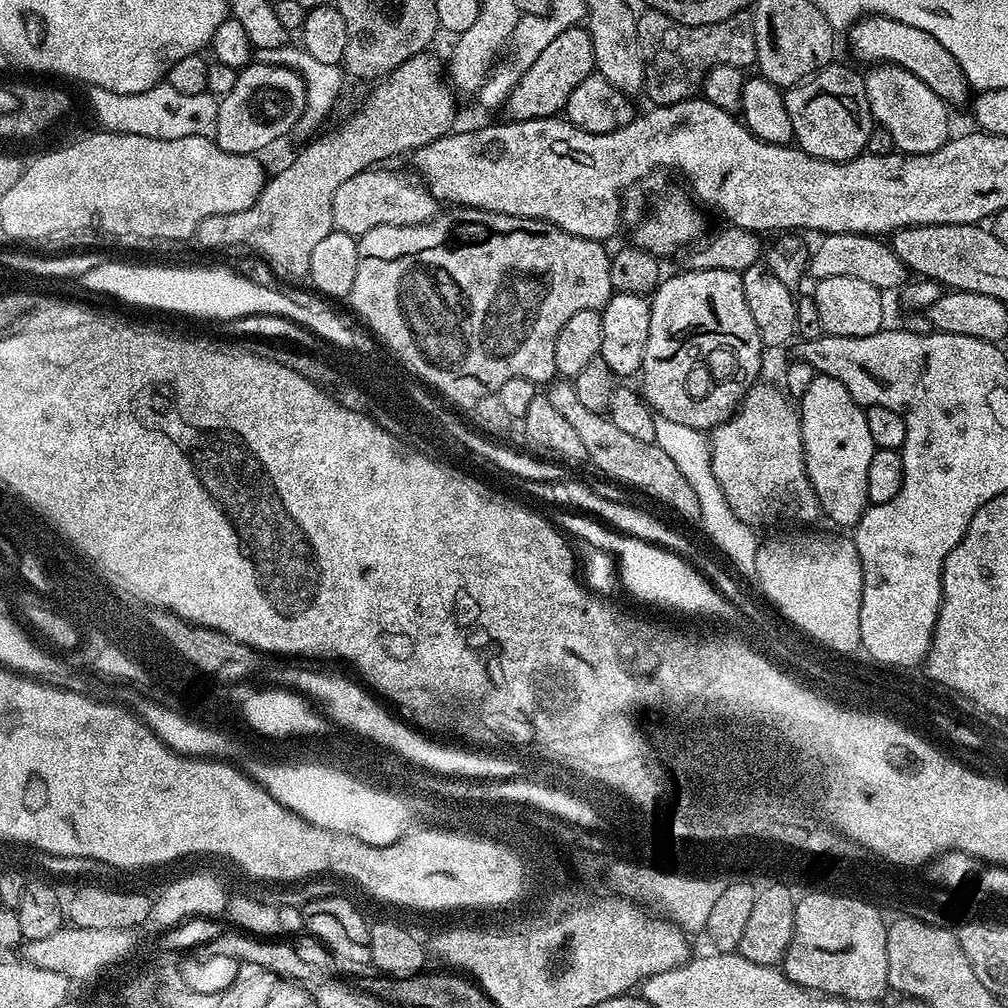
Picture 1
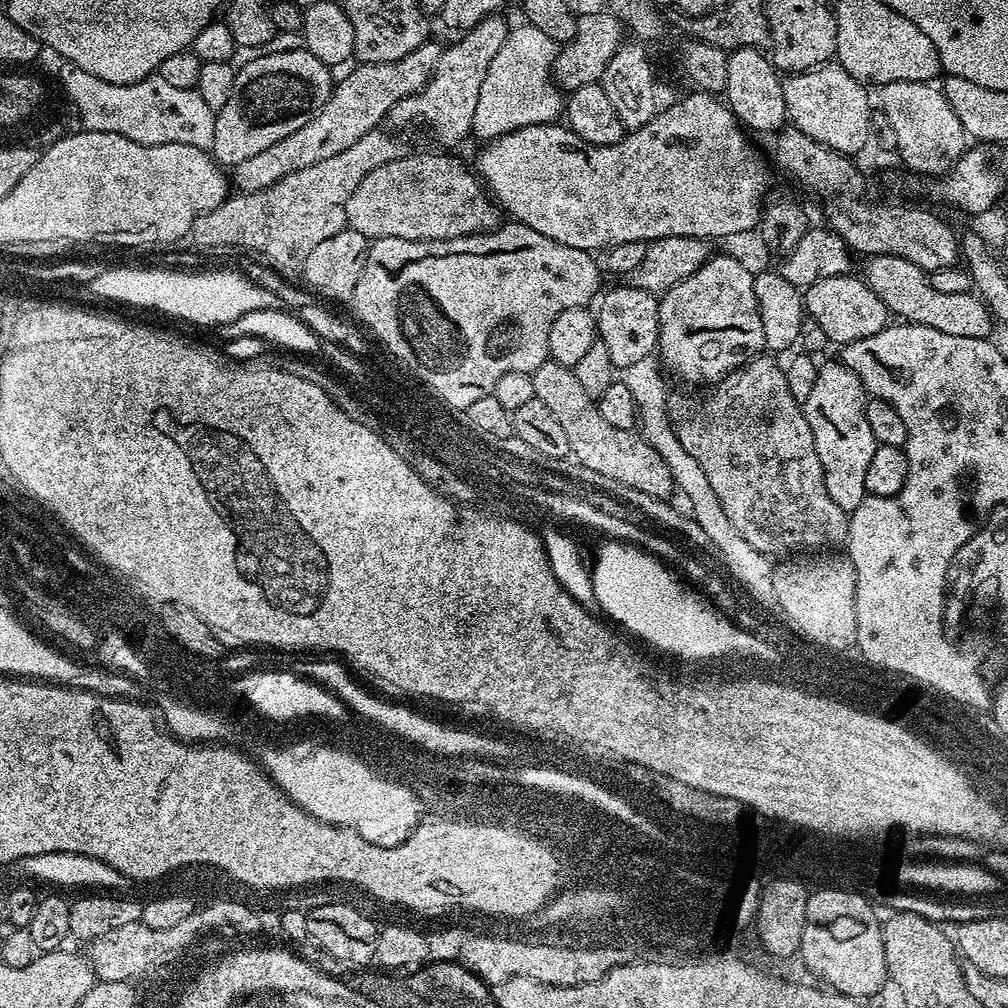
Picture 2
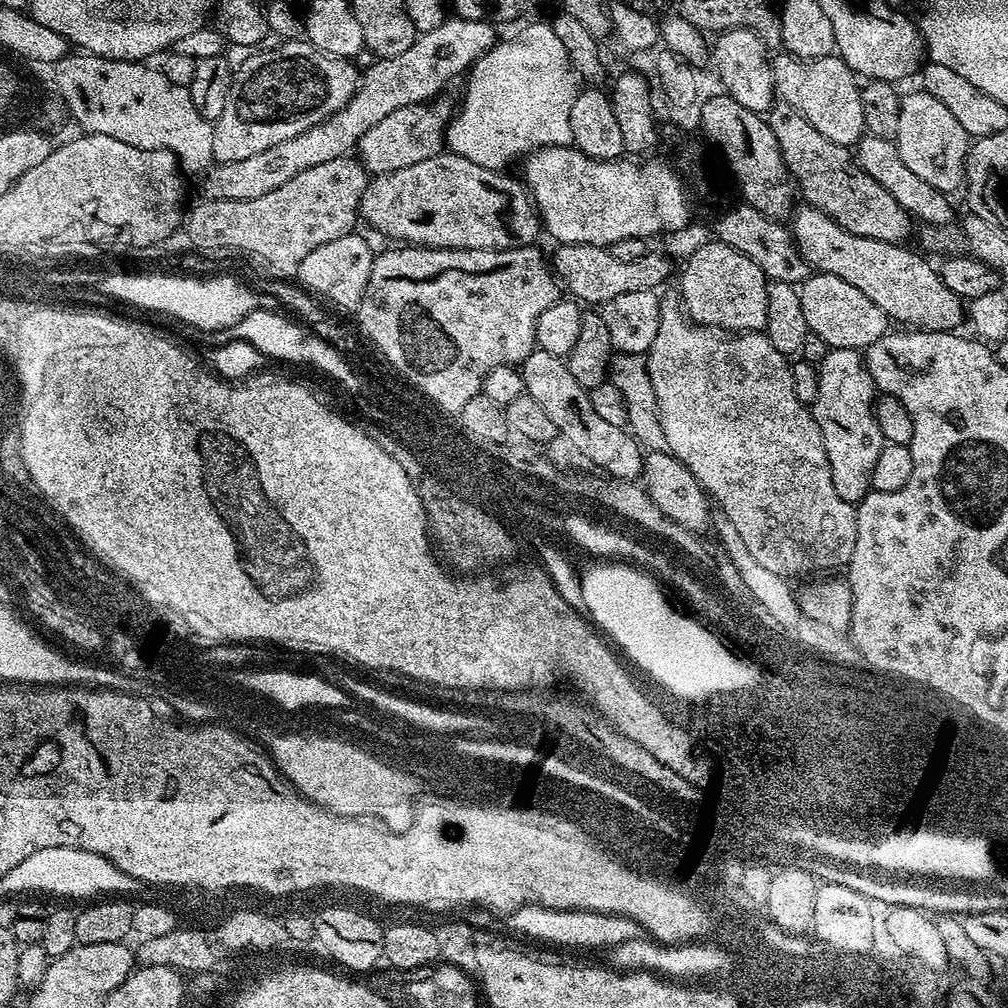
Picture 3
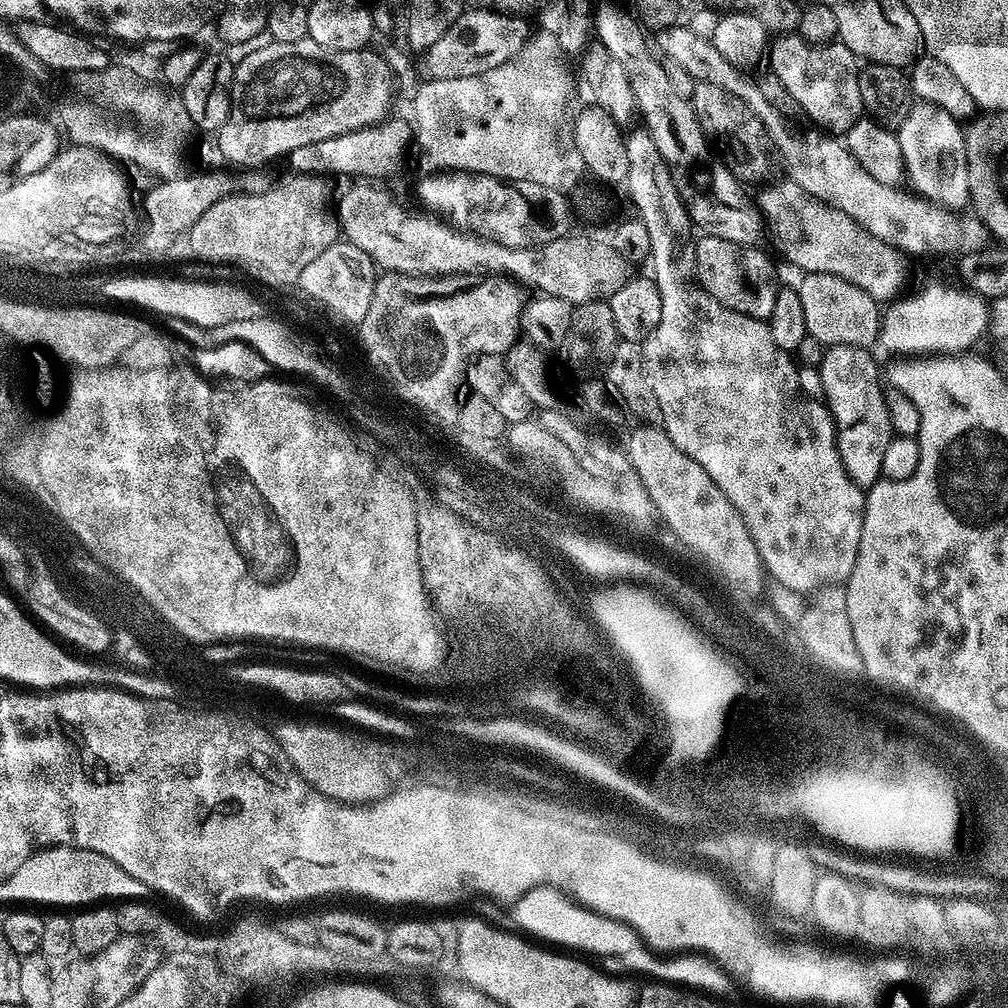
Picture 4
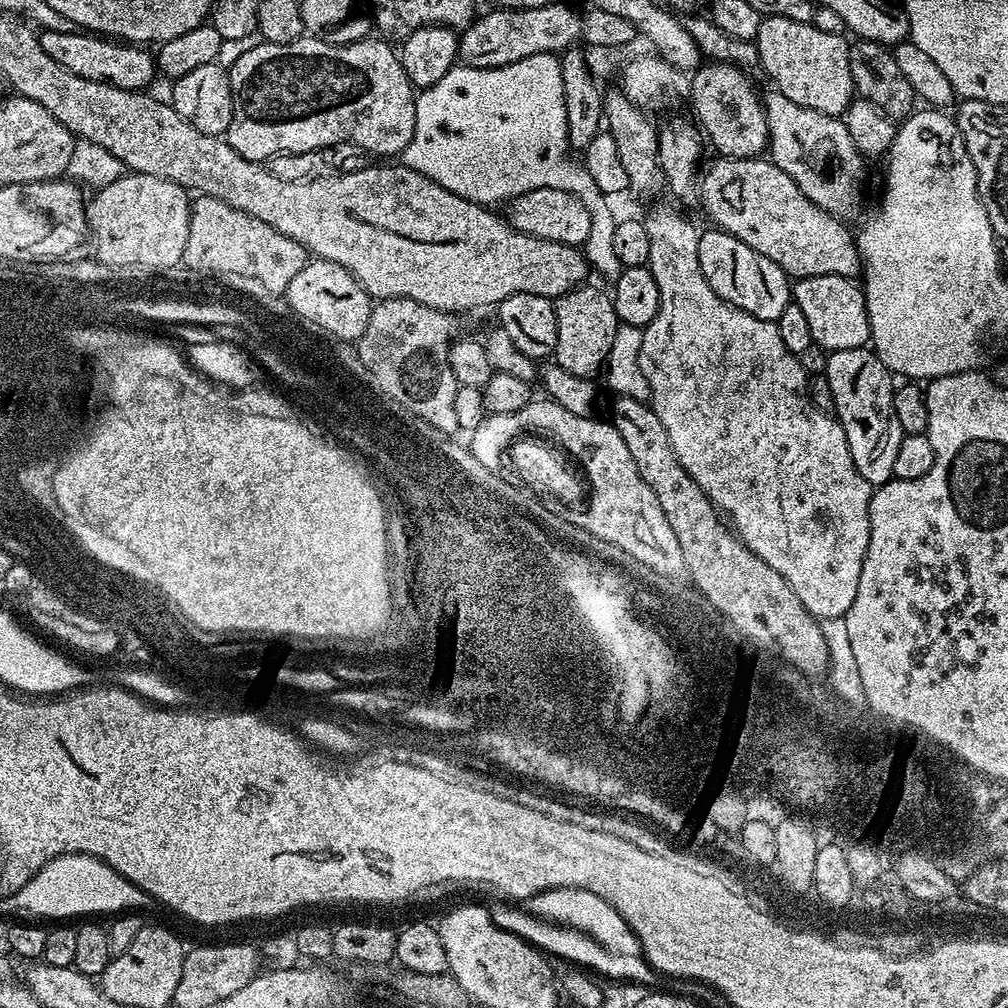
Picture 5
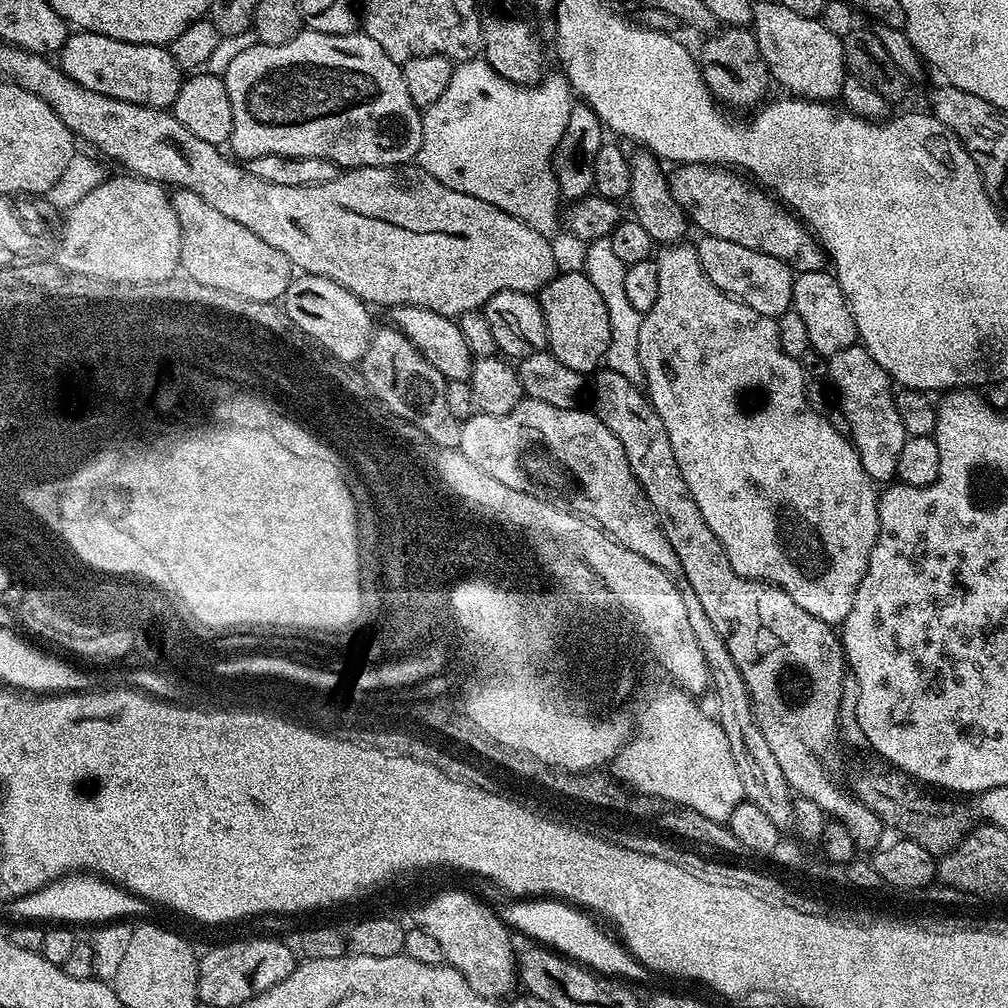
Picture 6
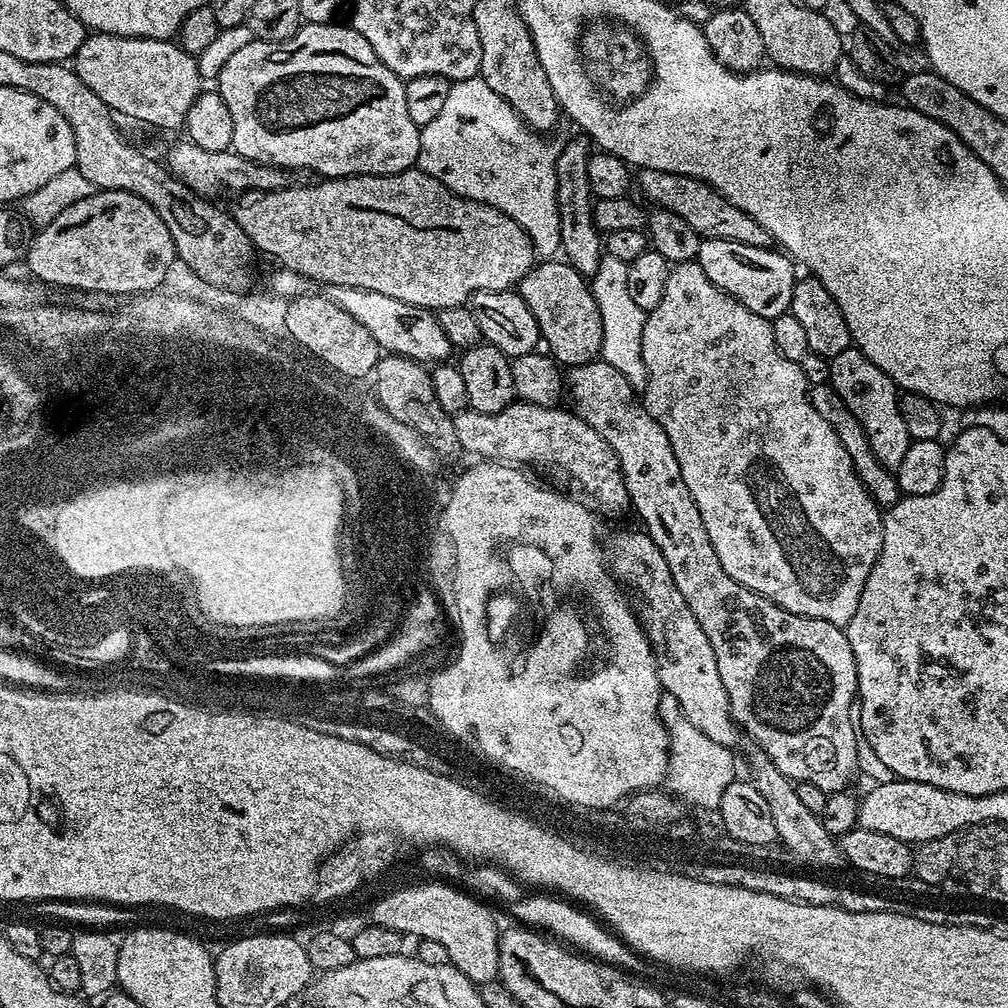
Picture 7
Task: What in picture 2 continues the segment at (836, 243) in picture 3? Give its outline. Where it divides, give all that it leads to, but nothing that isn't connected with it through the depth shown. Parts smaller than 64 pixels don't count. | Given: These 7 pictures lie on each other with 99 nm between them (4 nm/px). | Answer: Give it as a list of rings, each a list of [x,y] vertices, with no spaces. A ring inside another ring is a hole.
[[[890,256],[867,257],[862,279],[882,298],[891,315],[902,314],[910,324],[930,326],[930,330],[942,330],[942,334],[954,334],[958,338],[987,340],[993,334],[994,317],[975,291],[962,294],[945,294],[934,290],[928,281],[928,272],[904,258]]]

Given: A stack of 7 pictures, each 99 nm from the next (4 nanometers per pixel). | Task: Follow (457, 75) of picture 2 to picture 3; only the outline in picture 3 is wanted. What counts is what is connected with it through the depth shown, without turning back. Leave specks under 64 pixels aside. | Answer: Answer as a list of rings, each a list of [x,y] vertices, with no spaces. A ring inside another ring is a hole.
[[[440,103],[399,108],[394,110],[394,114],[386,114],[382,122],[366,130],[358,145],[358,159],[364,169],[369,174],[406,170],[406,166],[414,166],[414,162],[426,162],[426,158],[434,158],[445,151],[446,125],[450,120],[450,111]]]

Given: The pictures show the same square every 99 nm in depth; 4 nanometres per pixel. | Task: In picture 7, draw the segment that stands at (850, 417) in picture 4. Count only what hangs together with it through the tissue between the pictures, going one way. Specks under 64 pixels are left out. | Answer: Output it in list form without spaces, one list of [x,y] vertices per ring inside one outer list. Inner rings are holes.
[[[855,346],[831,357],[830,374],[832,388],[838,390],[850,414],[854,414],[854,418],[858,418],[862,424],[862,430],[870,442],[870,450],[874,450],[874,458],[878,458],[884,468],[896,469],[913,442],[906,430],[906,422],[902,422],[896,383]]]

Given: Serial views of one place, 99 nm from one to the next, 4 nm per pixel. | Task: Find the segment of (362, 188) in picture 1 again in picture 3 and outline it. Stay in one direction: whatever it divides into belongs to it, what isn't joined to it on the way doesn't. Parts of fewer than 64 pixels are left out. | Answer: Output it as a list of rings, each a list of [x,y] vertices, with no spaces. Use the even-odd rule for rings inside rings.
[[[445,150],[439,156],[426,158],[426,162],[414,162],[406,170],[381,172],[373,175],[368,189],[360,199],[360,216],[372,228],[384,236],[393,236],[393,241],[407,242],[425,248],[465,248],[486,250],[487,248],[515,248],[532,246],[542,236],[542,221],[532,197],[525,185],[504,170],[478,166],[470,158],[457,156]]]

